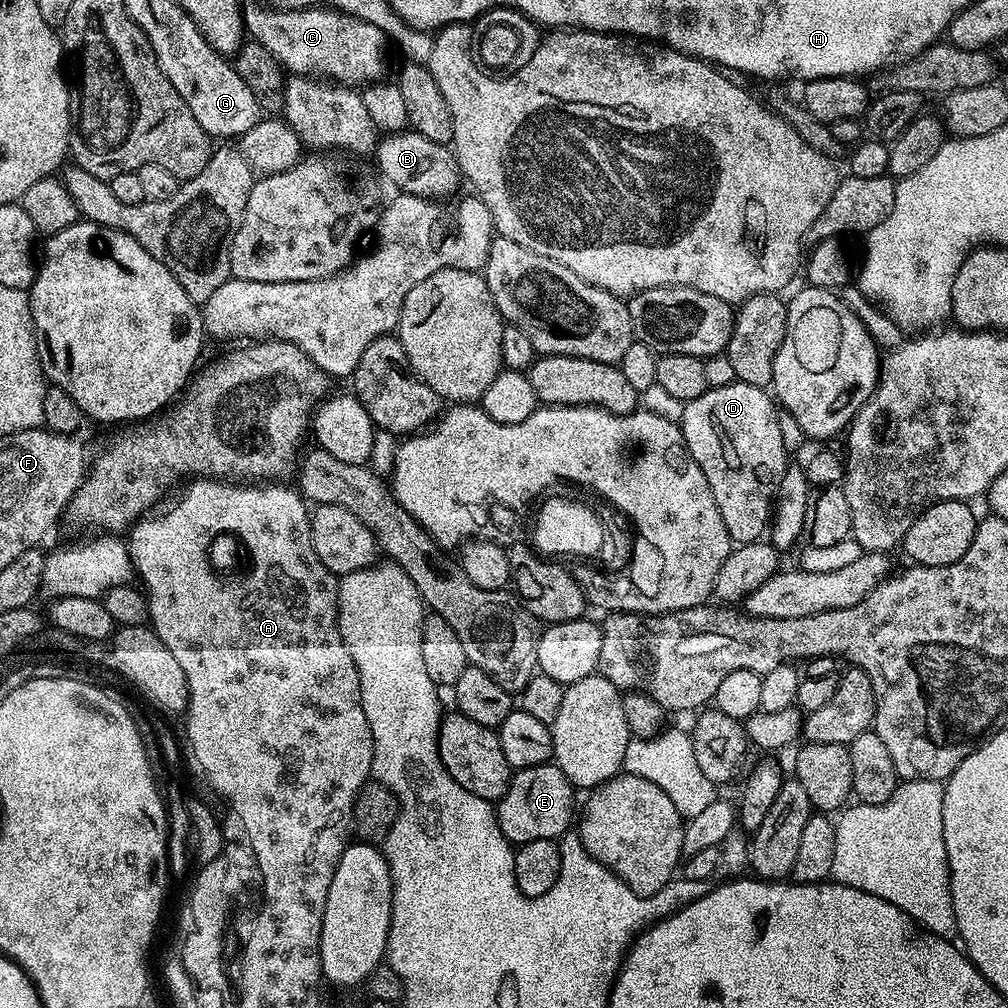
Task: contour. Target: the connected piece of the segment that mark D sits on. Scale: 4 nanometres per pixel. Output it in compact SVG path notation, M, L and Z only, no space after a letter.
M739 382L717 388L709 387L698 398L685 403L684 413L678 423L688 453L694 462L698 462L702 474L706 476L706 482L710 484L710 494L714 494L714 502L718 502L718 514L722 514L722 522L726 524L733 545L752 544L761 539L769 527L773 497L779 480L790 464L789 453L782 446L780 417L773 397L763 388Z

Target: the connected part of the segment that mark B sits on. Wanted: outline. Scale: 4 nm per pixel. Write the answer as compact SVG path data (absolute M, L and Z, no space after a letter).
M405 130L390 132L379 137L374 153L374 161L380 172L400 192L408 192L411 196L427 196L429 198L448 198L459 184L462 184L462 173L456 167L455 155L446 144L430 142L422 134Z

